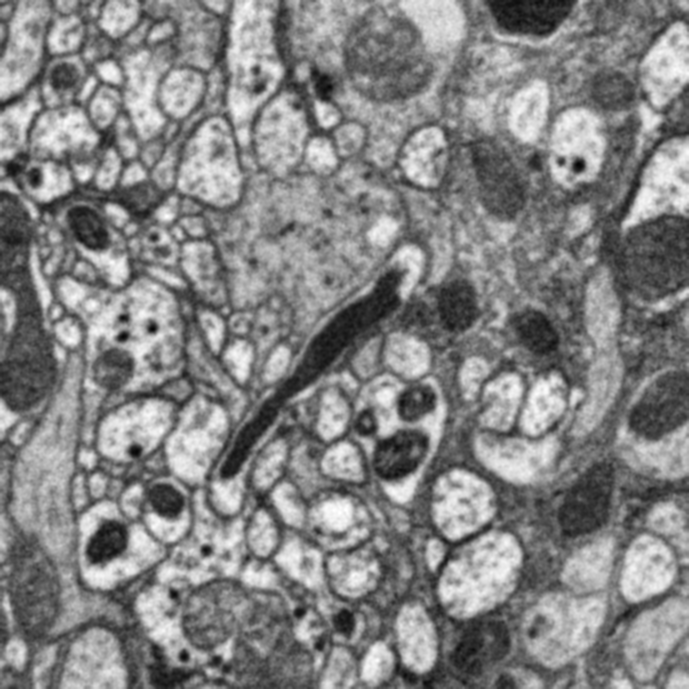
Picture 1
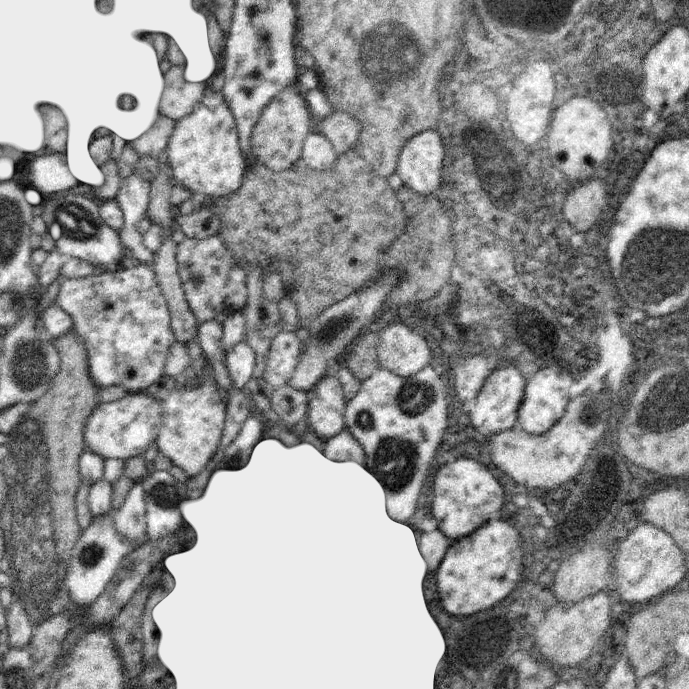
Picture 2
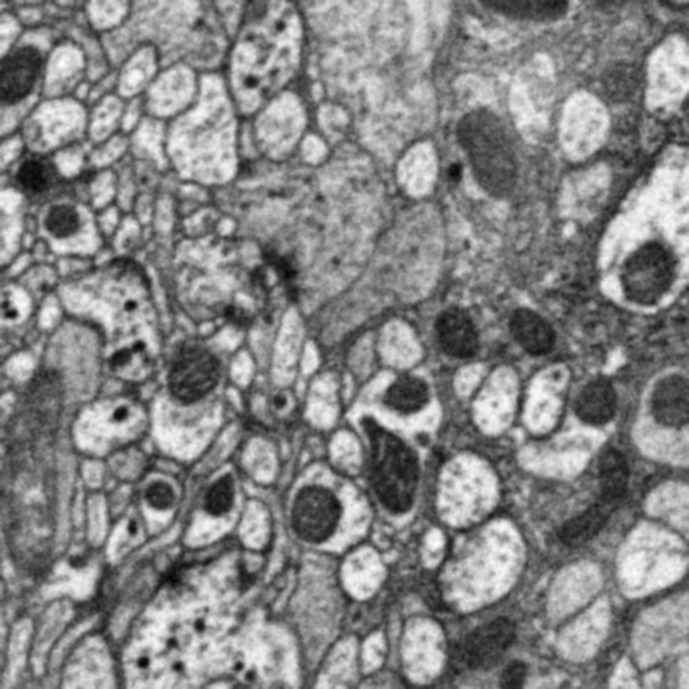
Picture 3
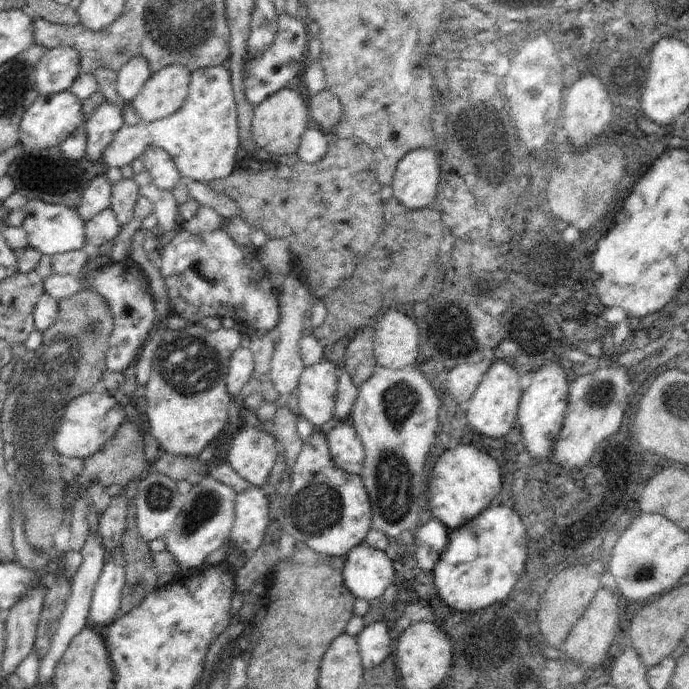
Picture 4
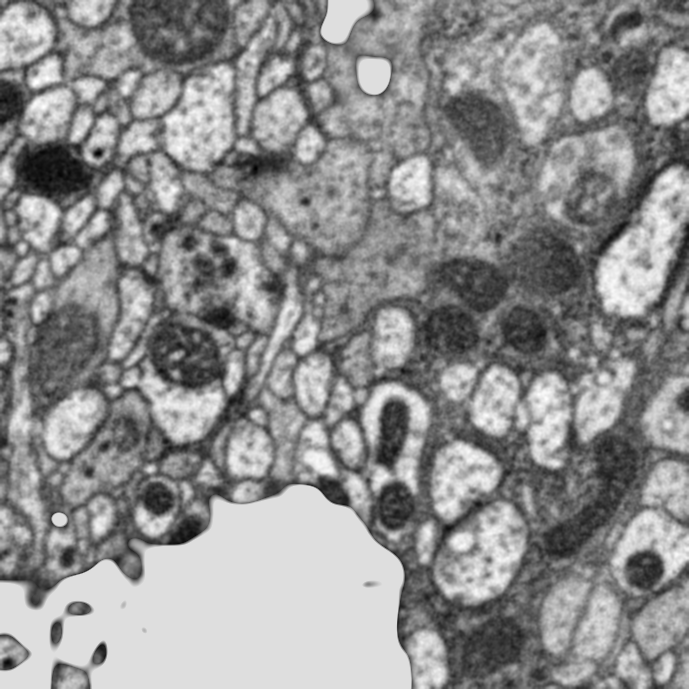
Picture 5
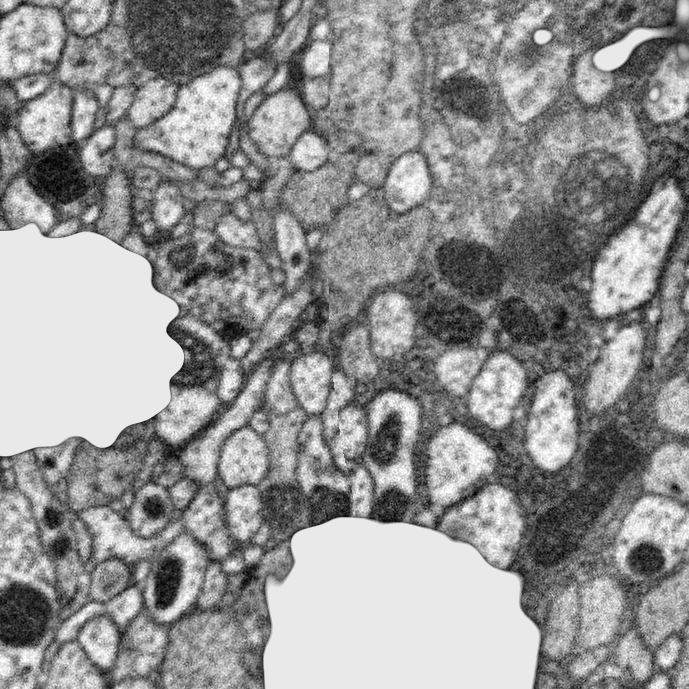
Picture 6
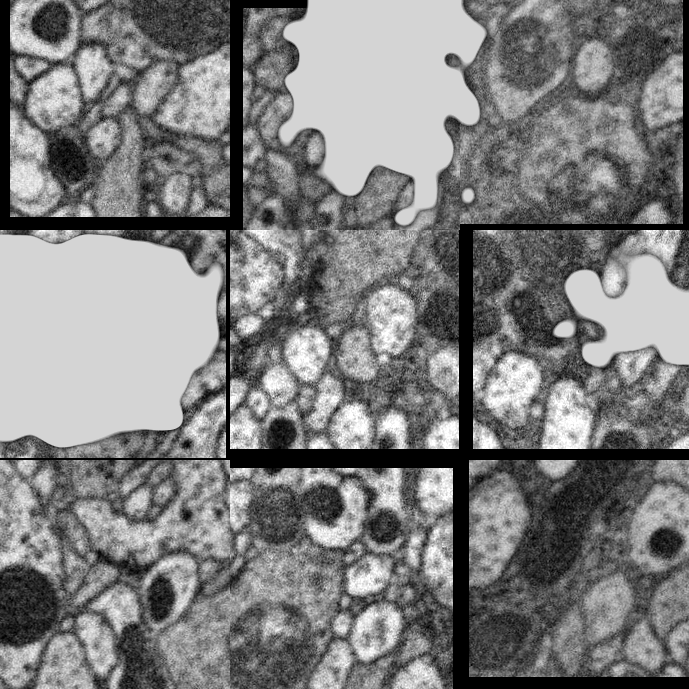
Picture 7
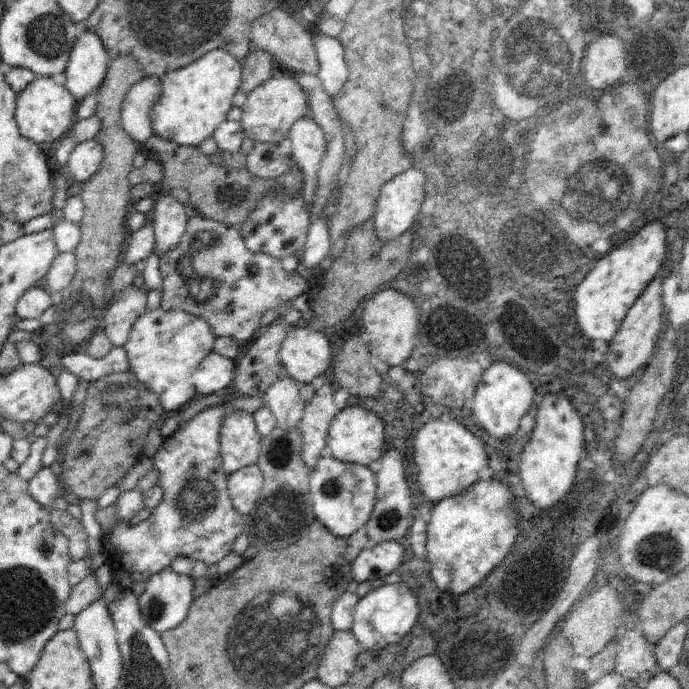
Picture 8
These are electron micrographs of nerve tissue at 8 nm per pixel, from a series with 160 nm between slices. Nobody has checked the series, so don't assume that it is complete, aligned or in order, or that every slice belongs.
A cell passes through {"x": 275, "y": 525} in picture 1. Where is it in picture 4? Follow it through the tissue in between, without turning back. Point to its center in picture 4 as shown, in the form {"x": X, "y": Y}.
{"x": 251, "y": 521}

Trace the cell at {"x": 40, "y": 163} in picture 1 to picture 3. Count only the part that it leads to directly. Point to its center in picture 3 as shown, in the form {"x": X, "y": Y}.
{"x": 69, "y": 163}

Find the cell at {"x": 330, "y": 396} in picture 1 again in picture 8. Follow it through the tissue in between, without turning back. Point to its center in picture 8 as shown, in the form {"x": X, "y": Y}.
{"x": 307, "y": 353}

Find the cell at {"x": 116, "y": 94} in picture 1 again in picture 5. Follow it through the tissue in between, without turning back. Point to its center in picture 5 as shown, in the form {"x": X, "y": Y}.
{"x": 98, "y": 150}

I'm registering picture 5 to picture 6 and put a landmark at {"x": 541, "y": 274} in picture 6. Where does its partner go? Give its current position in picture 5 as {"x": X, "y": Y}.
{"x": 541, "y": 282}

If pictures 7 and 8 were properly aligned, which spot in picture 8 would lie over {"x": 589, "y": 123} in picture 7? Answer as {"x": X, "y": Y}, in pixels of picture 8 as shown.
{"x": 595, "y": 129}

